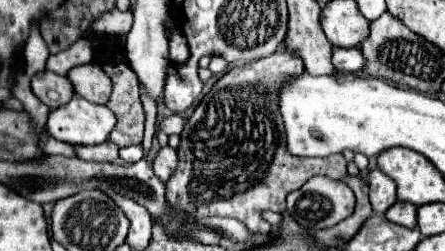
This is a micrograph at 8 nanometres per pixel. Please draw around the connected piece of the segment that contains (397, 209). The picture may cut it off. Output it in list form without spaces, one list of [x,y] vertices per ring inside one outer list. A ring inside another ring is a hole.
[[[396,201],[388,211],[386,211],[386,219],[402,225],[402,227],[416,227],[416,205],[404,203],[404,201]]]

